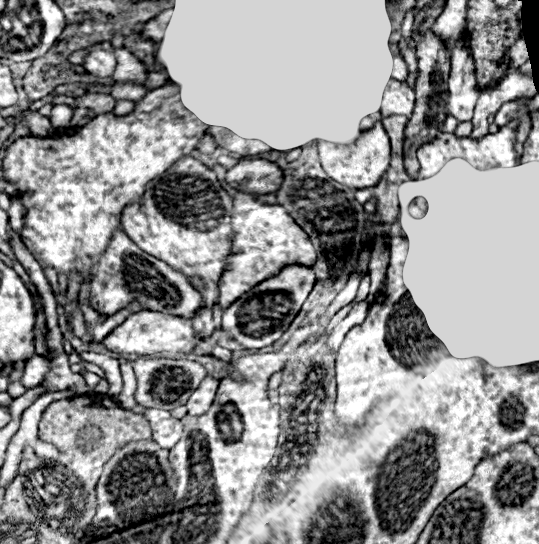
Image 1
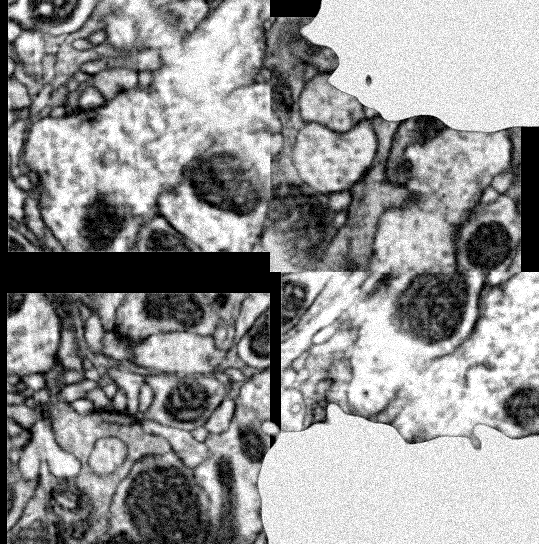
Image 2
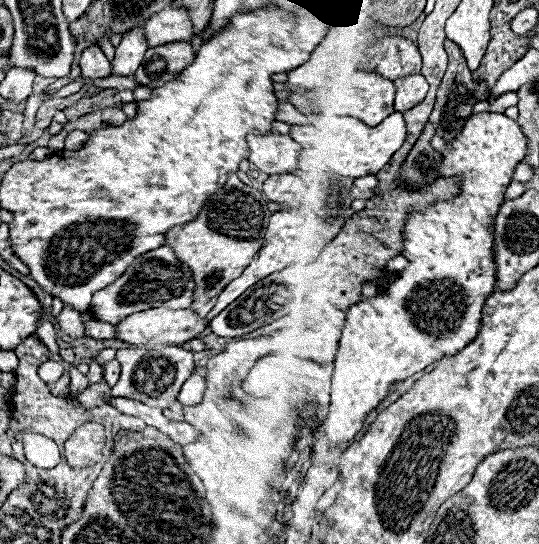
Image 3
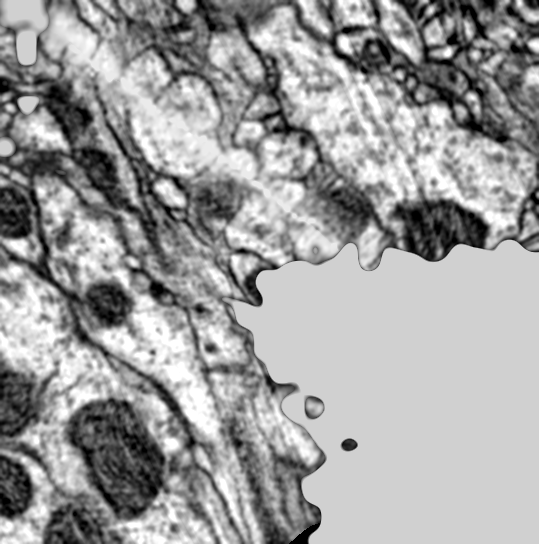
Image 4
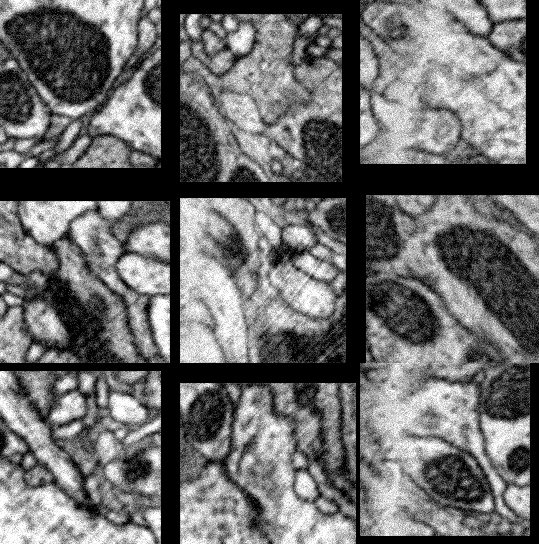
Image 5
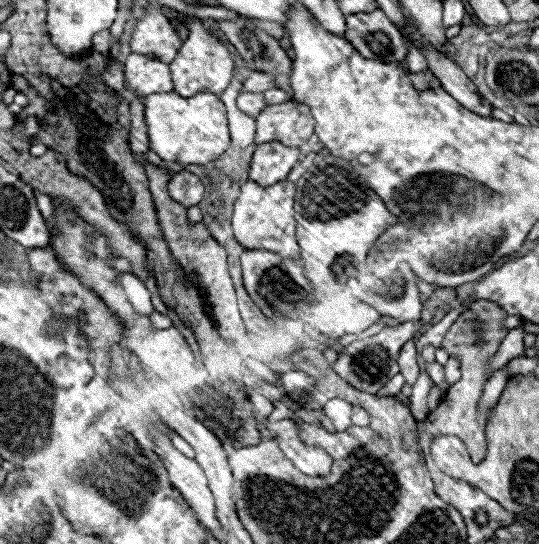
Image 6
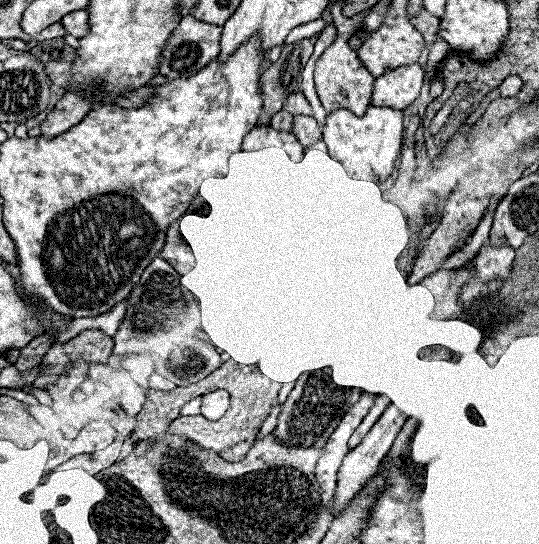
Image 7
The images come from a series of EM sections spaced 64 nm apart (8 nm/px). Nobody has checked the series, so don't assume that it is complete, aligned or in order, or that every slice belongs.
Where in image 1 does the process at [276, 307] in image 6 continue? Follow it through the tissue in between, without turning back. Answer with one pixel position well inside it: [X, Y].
[257, 319]

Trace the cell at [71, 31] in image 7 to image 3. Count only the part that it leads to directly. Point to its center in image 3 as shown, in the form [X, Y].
[93, 62]

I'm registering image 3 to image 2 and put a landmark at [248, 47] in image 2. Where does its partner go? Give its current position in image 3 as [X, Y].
[249, 95]

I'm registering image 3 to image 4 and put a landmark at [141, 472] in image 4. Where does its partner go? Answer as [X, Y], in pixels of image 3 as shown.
[392, 491]

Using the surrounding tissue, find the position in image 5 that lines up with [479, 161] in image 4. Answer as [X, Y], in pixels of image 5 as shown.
[94, 542]

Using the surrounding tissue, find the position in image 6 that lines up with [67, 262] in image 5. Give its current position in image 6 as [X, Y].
[85, 73]

